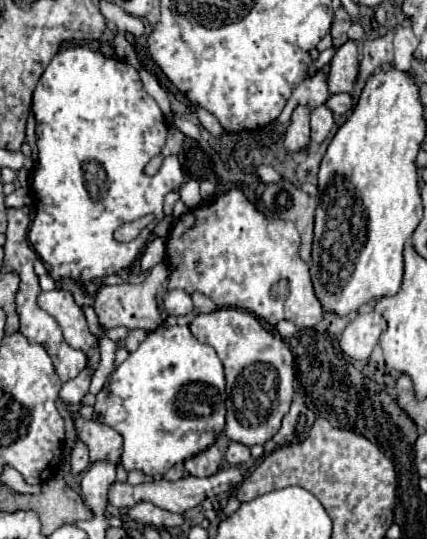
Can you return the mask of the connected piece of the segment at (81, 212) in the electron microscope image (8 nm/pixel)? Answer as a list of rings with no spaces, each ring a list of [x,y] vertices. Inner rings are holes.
[[[87,47],[61,49],[45,67],[35,87],[33,115],[37,121],[39,167],[33,171],[37,213],[29,229],[29,241],[41,261],[49,263],[51,279],[61,283],[63,277],[71,277],[85,293],[89,283],[115,275],[117,271],[129,271],[135,265],[157,223],[147,225],[129,243],[115,241],[115,229],[147,213],[155,213],[155,221],[161,221],[163,199],[183,183],[183,171],[177,155],[169,155],[163,159],[155,177],[143,175],[147,161],[165,147],[167,125],[157,101],[145,91],[137,69],[125,61],[105,57]]]

